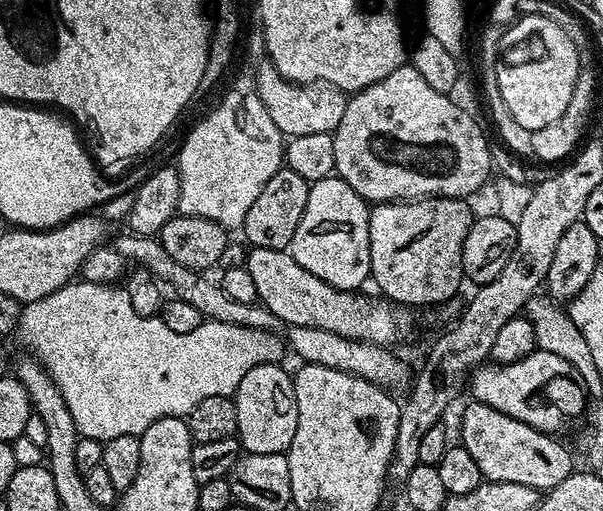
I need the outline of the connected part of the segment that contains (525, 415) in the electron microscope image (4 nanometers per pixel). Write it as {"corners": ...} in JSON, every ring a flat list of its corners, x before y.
{"corners":[[535,348,533,353,529,353,524,359,516,363,507,365,496,365,493,363,483,363,471,372,468,378,468,393,471,393,473,400,480,405,487,405,512,419,520,419,520,423,528,423,541,433,551,435,557,434,561,425,566,425,570,417,578,417,582,413,582,397,587,396,587,389,581,381,581,376,571,363,562,359,551,351,544,351]]}

